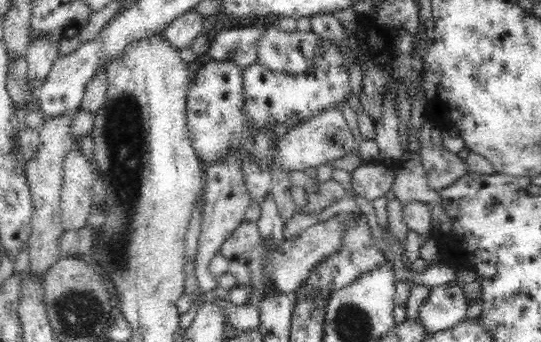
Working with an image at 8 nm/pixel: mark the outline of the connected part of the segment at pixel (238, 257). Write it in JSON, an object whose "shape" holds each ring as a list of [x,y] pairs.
{"shape":[[[360,209],[358,214],[338,213],[326,221],[302,230],[295,240],[286,240],[284,252],[276,258],[272,251],[266,249],[266,243],[258,232],[257,223],[244,219],[222,243],[219,252],[228,259],[228,271],[236,278],[238,287],[252,285],[254,287],[252,296],[257,301],[265,296],[269,282],[274,285],[278,293],[291,294],[302,286],[302,282],[308,280],[308,274],[312,272],[312,268],[341,249],[341,234],[345,231],[347,222],[350,219],[357,219],[360,215],[364,215]]]}

